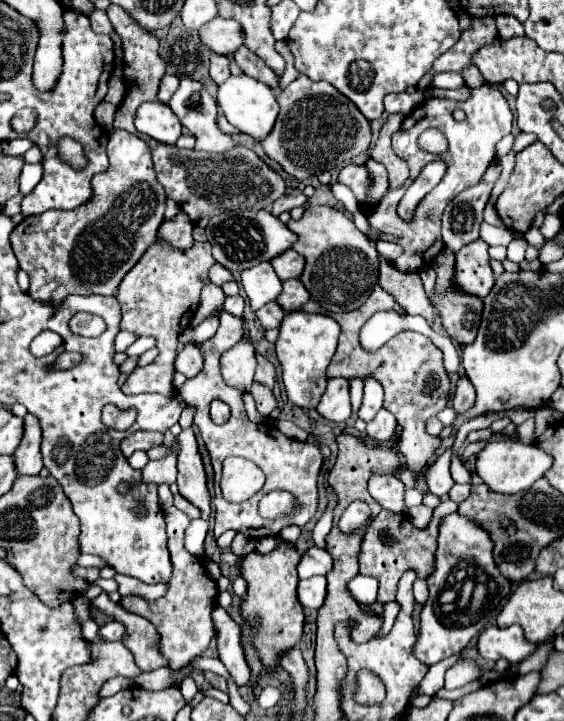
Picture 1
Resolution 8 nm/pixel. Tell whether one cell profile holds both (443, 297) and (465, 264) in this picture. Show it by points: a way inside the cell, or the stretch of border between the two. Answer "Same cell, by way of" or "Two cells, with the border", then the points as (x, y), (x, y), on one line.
Two cells, with the border (455, 253), (456, 273), (454, 280), (456, 284), (460, 287), (460, 290), (472, 293), (483, 299)

